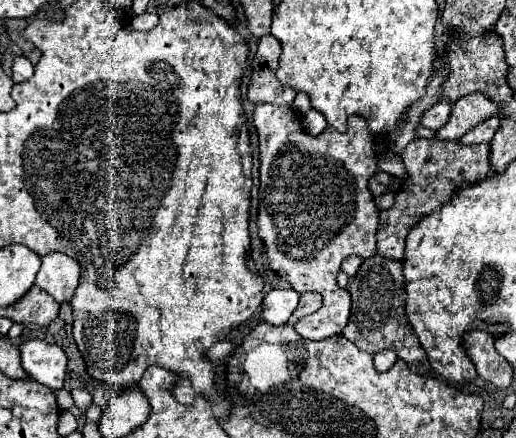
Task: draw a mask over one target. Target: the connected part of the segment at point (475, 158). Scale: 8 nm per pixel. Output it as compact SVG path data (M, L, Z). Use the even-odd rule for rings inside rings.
M415 138L401 152L403 164L409 172L409 178L403 182L395 196L395 204L389 210L381 212L381 222L377 230L377 254L391 260L403 260L405 240L409 230L427 214L435 212L447 204L457 190L469 184L477 184L487 178L489 166L489 144L459 144L453 140L435 140L435 138Z

